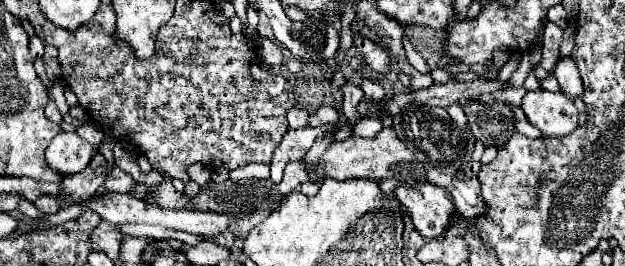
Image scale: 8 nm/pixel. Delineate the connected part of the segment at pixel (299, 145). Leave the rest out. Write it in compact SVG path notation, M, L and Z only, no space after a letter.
M326 124L326 126L316 126L316 128L298 128L298 130L288 130L284 134L284 140L276 146L276 152L272 156L272 164L270 164L270 170L272 170L272 180L274 182L280 182L282 180L282 172L284 172L284 166L288 160L294 160L298 156L302 156L304 152L308 152L314 144L314 140L322 134L326 134L328 130L332 130L336 124Z

